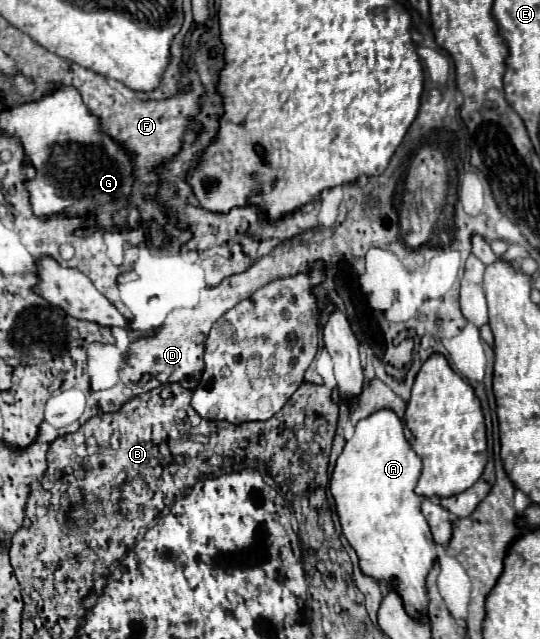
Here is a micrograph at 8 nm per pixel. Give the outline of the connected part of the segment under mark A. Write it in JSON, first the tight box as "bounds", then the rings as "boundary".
{"bounds":[331,409,437,619],"boundary":[[[383,409],[369,415],[367,419],[361,419],[355,425],[355,435],[347,441],[331,475],[331,493],[335,499],[343,535],[347,537],[349,545],[357,551],[361,571],[373,577],[379,585],[395,589],[403,599],[405,611],[413,619],[425,617],[425,609],[429,605],[425,579],[433,563],[437,561],[437,543],[433,541],[431,529],[421,513],[421,497],[417,497],[415,493],[419,473],[421,459],[417,457],[417,453],[413,453],[409,441],[405,441],[401,419],[393,411]]]}

